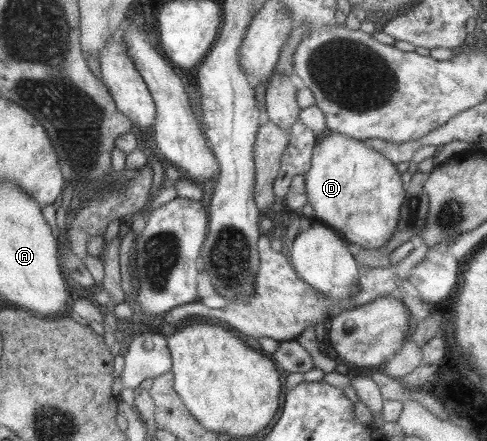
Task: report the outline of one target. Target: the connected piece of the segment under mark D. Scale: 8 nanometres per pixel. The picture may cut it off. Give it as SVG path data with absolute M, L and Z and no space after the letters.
M330 132L316 141L312 149L310 170L306 173L306 194L308 203L315 210L313 218L343 234L351 245L359 245L359 247L372 250L385 246L397 229L400 211L406 196L401 174L396 164L389 161L379 151L369 147L365 140Z

